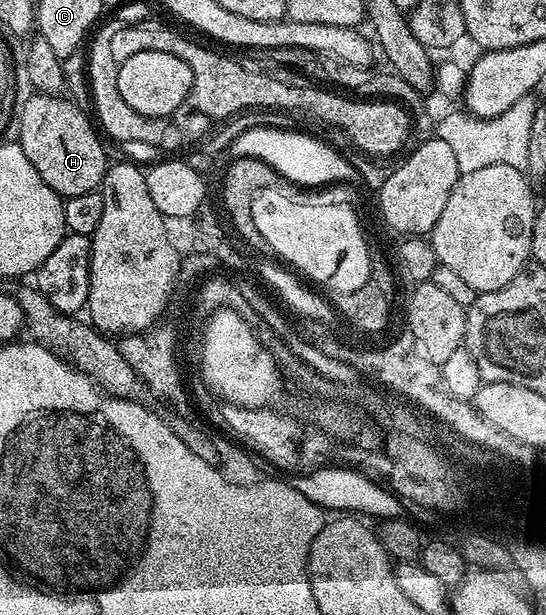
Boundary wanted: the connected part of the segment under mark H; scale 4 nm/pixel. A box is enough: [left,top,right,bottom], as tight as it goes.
[18,95,110,198]

